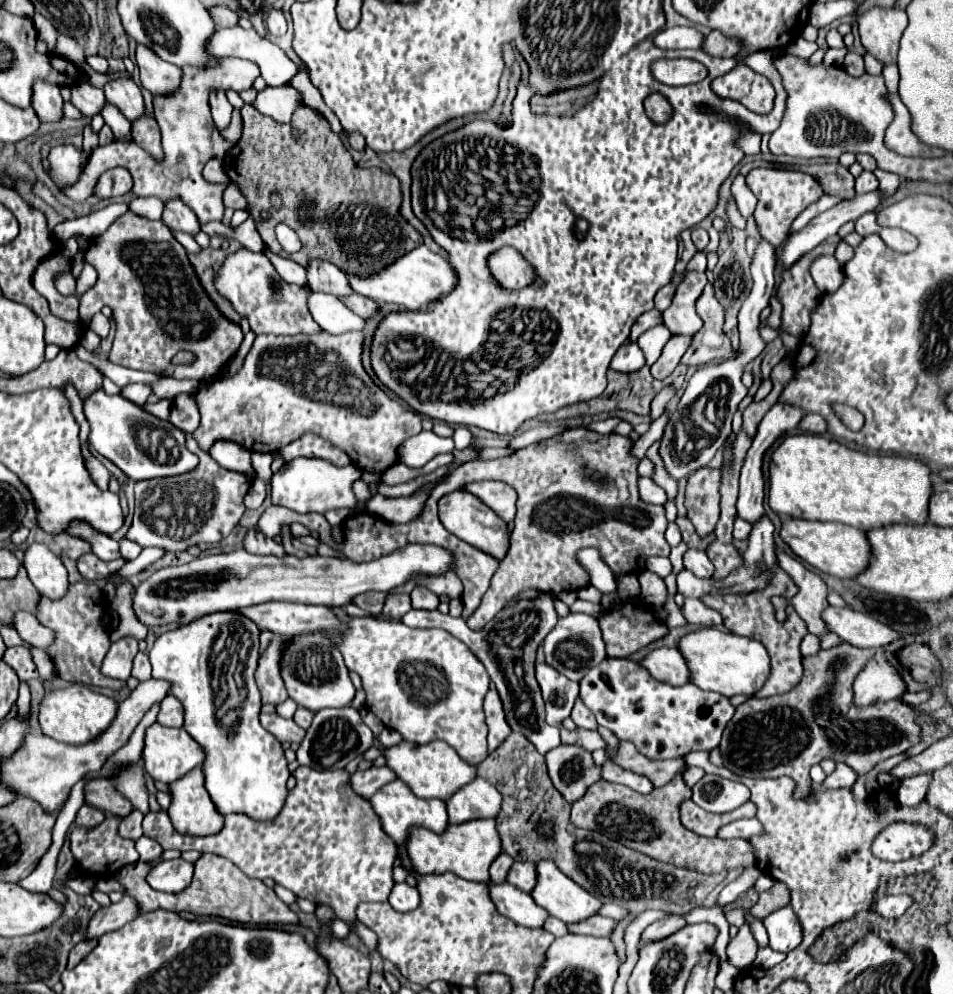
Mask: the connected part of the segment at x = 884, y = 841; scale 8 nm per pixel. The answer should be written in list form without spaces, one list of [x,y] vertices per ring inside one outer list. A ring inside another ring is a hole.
[[[892,823],[876,835],[872,841],[872,855],[882,861],[902,861],[910,857],[920,857],[936,841],[932,829],[912,823]]]

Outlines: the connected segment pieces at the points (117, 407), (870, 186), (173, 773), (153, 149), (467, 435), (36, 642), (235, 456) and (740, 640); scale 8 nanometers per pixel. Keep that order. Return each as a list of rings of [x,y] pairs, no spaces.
[[[100,387],[84,399],[84,415],[90,423],[90,445],[94,451],[118,465],[130,479],[154,479],[170,477],[192,471],[198,465],[198,457],[184,445],[184,433],[170,421],[162,421],[148,413],[144,407],[118,395],[106,395]]]
[[[862,171],[856,177],[856,193],[870,193],[878,187],[878,179],[874,177],[872,171]]]
[[[154,723],[146,729],[146,745],[142,751],[146,773],[154,781],[172,783],[182,779],[188,771],[200,769],[204,765],[204,749],[186,733],[184,727],[164,727],[160,723]]]
[[[140,117],[132,123],[132,137],[144,151],[148,151],[156,161],[162,161],[162,143],[160,143],[160,129],[154,117]]]
[[[456,425],[452,439],[454,439],[454,443],[456,443],[456,449],[460,451],[460,449],[466,449],[466,447],[472,443],[472,433],[468,431],[468,427]]]
[[[18,611],[14,615],[14,627],[16,627],[16,631],[18,631],[18,635],[22,637],[24,643],[30,643],[30,645],[34,645],[38,649],[44,649],[46,651],[48,645],[54,641],[52,631],[48,627],[40,625],[36,621],[36,617],[30,615],[30,613]]]
[[[222,441],[222,443],[214,443],[210,449],[210,455],[224,467],[230,471],[238,471],[250,479],[256,477],[256,471],[252,467],[250,461],[250,451],[240,447],[240,445],[232,445],[230,441]]]
[[[700,629],[680,639],[678,649],[692,671],[692,683],[704,691],[716,691],[726,697],[738,693],[754,695],[770,675],[770,657],[764,645],[750,637],[722,633],[718,629]]]

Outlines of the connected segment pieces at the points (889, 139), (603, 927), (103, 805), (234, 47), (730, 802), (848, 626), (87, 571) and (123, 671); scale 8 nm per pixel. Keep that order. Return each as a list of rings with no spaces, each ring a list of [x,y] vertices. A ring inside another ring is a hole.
[[[888,95],[892,107],[894,107],[894,121],[890,123],[890,127],[886,129],[886,137],[884,143],[888,145],[888,149],[900,153],[900,155],[912,155],[912,157],[932,157],[930,153],[920,155],[920,143],[918,137],[912,133],[912,123],[910,123],[910,113],[908,109],[902,105],[898,95]]]
[[[594,915],[594,917],[590,917],[588,921],[568,925],[568,929],[570,929],[570,933],[580,933],[580,935],[610,937],[610,935],[612,935],[612,931],[616,929],[616,925],[618,925],[618,921],[616,921],[616,919],[608,919],[608,917]]]
[[[86,777],[84,803],[96,805],[96,809],[120,817],[126,817],[132,811],[130,801],[126,801],[116,789],[112,789],[108,779],[100,779],[100,777]]]
[[[232,27],[232,29],[218,29],[214,33],[214,37],[208,43],[208,49],[214,57],[240,57],[240,59],[248,59],[252,63],[256,63],[262,71],[262,79],[266,81],[268,87],[282,87],[282,85],[290,85],[292,77],[298,73],[298,65],[274,43],[270,43],[266,37],[260,37],[254,29],[246,31],[242,27]]]
[[[704,775],[692,791],[692,801],[710,813],[734,811],[750,799],[750,789],[746,785],[722,779],[718,775]]]
[[[828,607],[822,613],[822,617],[824,617],[826,625],[830,627],[830,631],[840,635],[846,643],[862,647],[862,649],[864,647],[882,649],[882,647],[890,645],[892,641],[902,639],[900,633],[896,633],[892,627],[888,627],[860,611],[854,611],[850,607],[844,607],[844,609]]]
[[[86,553],[86,555],[78,557],[78,571],[86,581],[98,581],[98,579],[108,577],[116,569],[124,567],[126,563],[128,563],[128,559],[124,559],[124,557],[120,557],[116,561],[100,561],[94,553]]]
[[[132,637],[112,643],[110,651],[102,661],[100,673],[106,673],[106,677],[112,677],[112,679],[126,681],[130,677],[130,663],[136,653],[138,653],[138,641]]]

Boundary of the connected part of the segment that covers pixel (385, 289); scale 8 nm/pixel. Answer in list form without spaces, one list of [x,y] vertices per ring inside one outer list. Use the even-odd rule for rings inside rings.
[[[426,245],[416,247],[414,251],[406,253],[396,263],[392,263],[390,267],[382,269],[376,275],[370,277],[348,275],[348,279],[356,293],[370,297],[378,303],[394,303],[408,311],[420,311],[428,303],[438,301],[440,297],[444,297],[444,293],[450,293],[456,287],[456,271],[452,269],[452,265],[448,265],[448,259],[444,255],[430,251]]]

